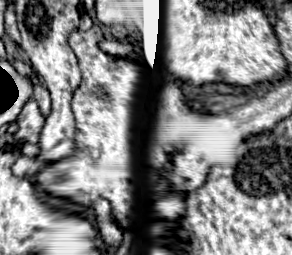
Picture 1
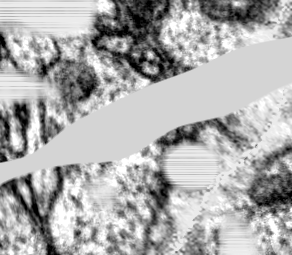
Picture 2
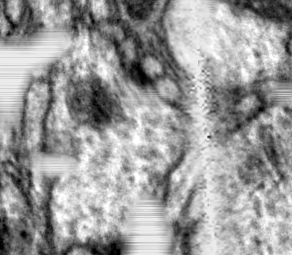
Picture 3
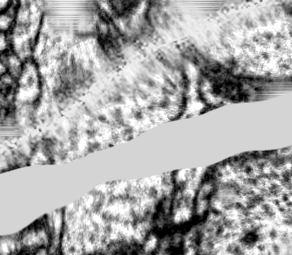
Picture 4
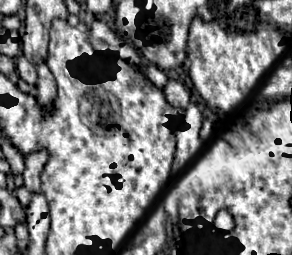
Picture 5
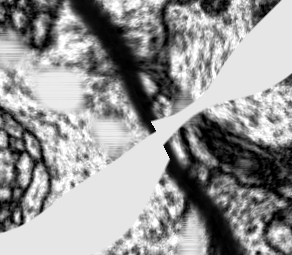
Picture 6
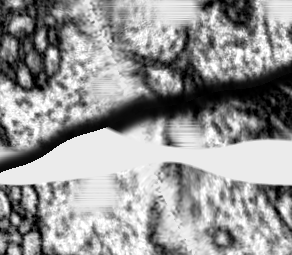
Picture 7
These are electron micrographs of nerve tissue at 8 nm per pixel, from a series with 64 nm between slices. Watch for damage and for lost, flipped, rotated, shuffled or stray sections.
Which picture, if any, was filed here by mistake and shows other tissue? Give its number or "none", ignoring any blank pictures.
none

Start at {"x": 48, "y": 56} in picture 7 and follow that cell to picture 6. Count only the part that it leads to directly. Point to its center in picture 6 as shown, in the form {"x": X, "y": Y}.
{"x": 40, "y": 25}

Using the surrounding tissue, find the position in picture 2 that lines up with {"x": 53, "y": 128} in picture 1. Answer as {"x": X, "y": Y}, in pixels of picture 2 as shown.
{"x": 31, "y": 130}

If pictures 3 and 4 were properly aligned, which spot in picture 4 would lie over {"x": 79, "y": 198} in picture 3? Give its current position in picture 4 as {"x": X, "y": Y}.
{"x": 88, "y": 200}

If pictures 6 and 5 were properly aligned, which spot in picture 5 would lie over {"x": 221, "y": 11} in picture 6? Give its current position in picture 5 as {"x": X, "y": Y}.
{"x": 246, "y": 37}

